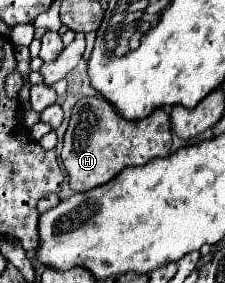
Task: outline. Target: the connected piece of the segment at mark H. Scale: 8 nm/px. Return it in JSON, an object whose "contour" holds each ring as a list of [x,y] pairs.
{"contour":[[[95,96],[81,98],[73,108],[73,118],[65,132],[61,162],[69,176],[73,192],[87,192],[113,180],[127,166],[143,166],[153,158],[165,158],[171,154],[171,122],[163,110],[153,112],[141,122],[129,122],[121,118],[115,108]]]}

